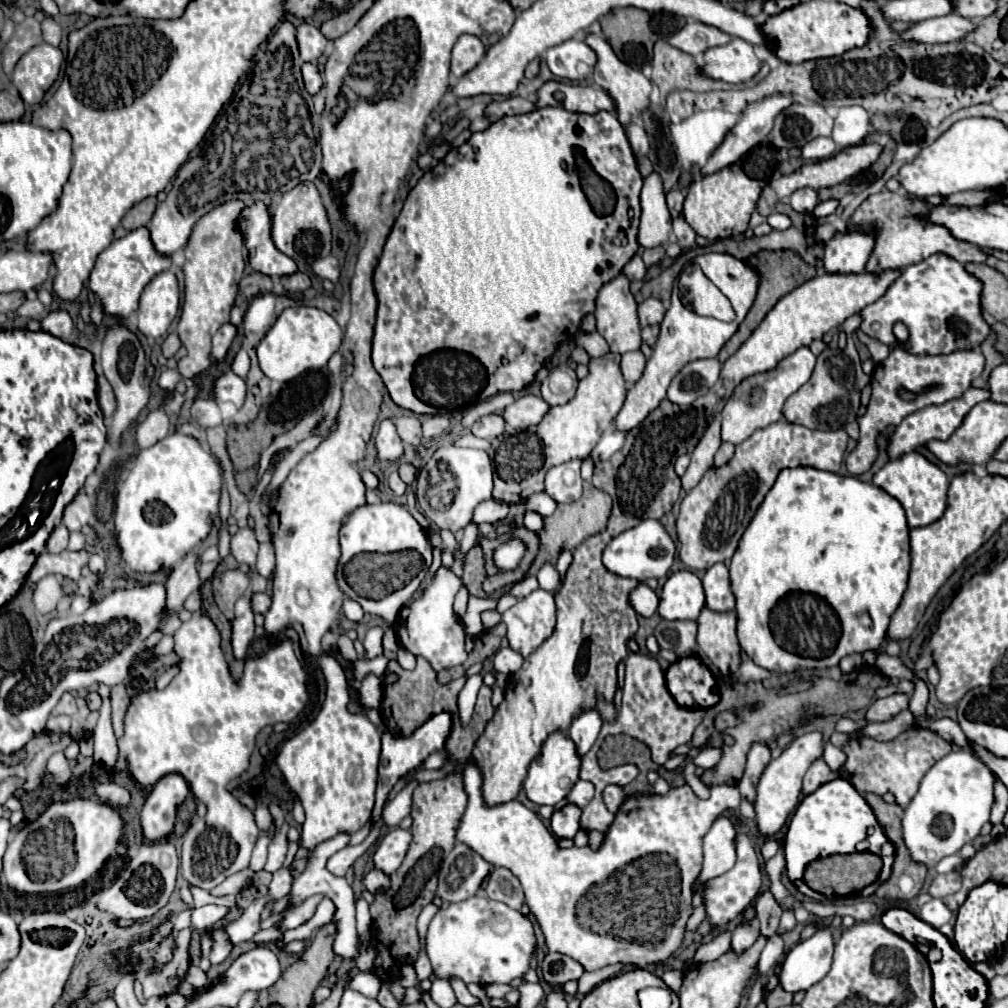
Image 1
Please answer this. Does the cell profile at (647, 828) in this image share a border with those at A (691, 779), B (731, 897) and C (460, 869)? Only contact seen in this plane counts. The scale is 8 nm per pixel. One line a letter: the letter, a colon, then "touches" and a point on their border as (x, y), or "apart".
A: touches (695, 792)
B: touches (692, 886)
C: touches (475, 852)

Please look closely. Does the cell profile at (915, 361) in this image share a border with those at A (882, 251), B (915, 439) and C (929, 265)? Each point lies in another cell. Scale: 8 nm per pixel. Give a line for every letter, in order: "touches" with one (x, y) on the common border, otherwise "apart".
A: apart
B: touches (932, 404)
C: touches (922, 354)

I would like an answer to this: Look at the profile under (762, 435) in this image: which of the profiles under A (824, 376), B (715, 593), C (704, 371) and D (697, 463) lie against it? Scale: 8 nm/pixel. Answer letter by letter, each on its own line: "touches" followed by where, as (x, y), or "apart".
A: touches (811, 428)
B: touches (715, 563)
C: apart
D: touches (700, 478)

